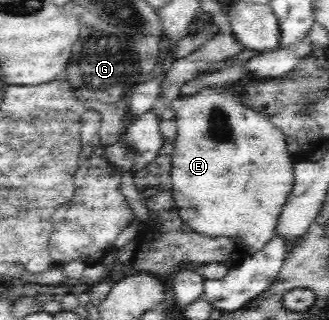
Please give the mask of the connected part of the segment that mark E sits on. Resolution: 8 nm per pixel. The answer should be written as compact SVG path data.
M231 85L221 87L221 89L219 89L219 87L204 88L201 89L201 91L197 91L194 95L187 95L185 97L179 95L178 101L172 103L171 109L174 114L174 124L177 123L176 137L175 140L173 140L173 151L170 154L172 165L171 185L174 205L177 207L179 217L191 230L205 237L239 236L243 241L245 252L256 254L263 245L273 237L273 233L276 233L279 216L283 208L285 208L294 187L294 160L288 150L284 134L279 129L276 129L265 115L261 115L258 111L253 111L253 109L245 104L245 101L241 101L237 89L231 87Z

